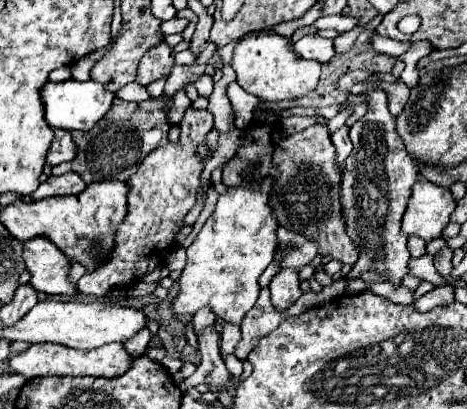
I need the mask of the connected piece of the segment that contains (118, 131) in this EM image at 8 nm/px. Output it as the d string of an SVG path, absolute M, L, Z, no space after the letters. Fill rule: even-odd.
M197 60L193 65L173 66L160 99L148 99L142 103L128 103L128 101L116 99L116 103L112 105L112 111L108 111L108 115L104 115L104 119L100 119L100 123L92 131L72 133L74 143L78 145L78 155L70 163L52 167L52 175L76 171L82 175L86 183L104 181L104 179L118 179L118 181L128 179L128 175L136 171L140 159L144 159L148 151L154 151L156 147L160 147L160 143L168 141L170 123L166 121L166 115L164 115L166 99L172 99L172 95L180 89L185 89L187 83L194 83L200 75L205 73L206 67L207 65L199 65Z

